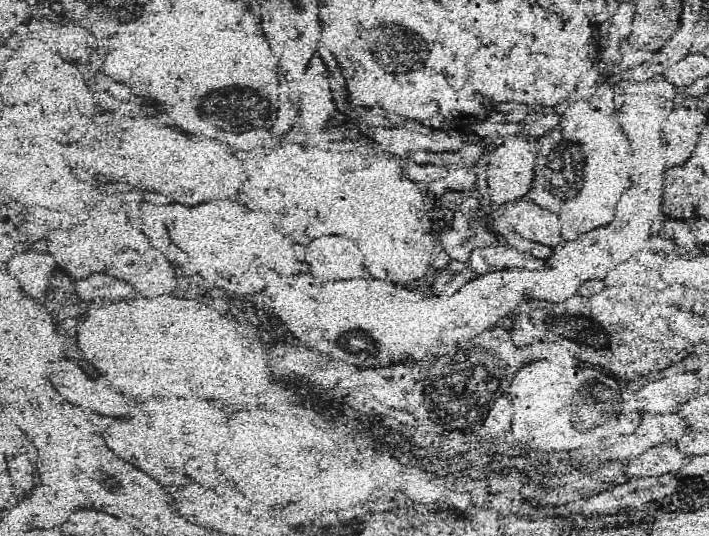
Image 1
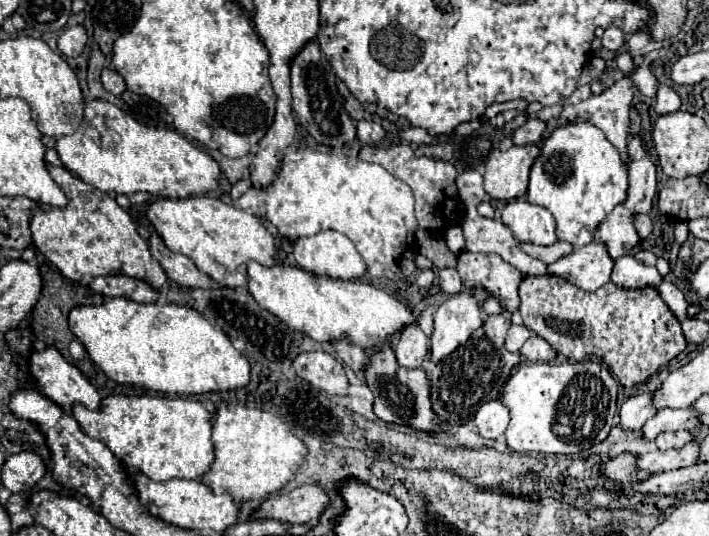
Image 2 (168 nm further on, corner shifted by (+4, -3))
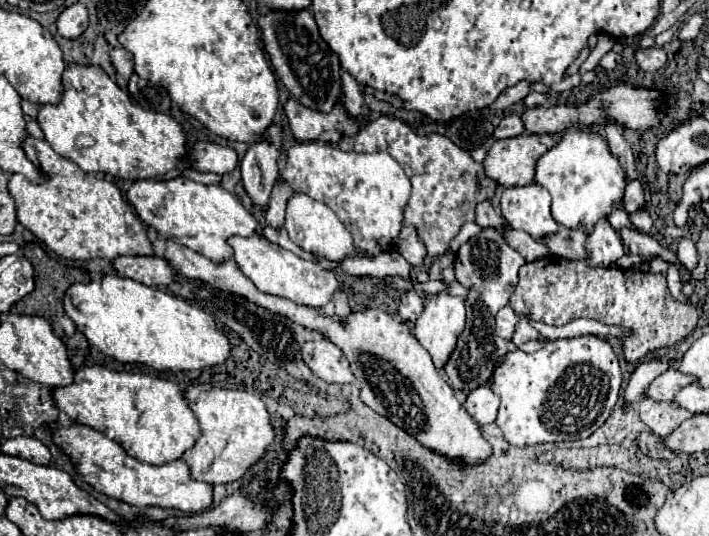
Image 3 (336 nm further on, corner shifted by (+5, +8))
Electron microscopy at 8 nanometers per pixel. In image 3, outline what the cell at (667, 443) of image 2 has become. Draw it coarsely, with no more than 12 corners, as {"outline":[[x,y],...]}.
{"outline":[[640,401],[638,415],[662,439],[690,411],[674,401]]}

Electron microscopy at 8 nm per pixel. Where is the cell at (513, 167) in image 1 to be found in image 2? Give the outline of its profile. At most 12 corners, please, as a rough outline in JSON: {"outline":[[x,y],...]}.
{"outline":[[536,145],[491,150],[485,192],[493,200],[525,196]]}

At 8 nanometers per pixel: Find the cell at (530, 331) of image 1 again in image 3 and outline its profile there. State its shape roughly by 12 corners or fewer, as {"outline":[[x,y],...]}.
{"outline":[[508,305],[496,315],[496,335],[510,339],[516,313]]}

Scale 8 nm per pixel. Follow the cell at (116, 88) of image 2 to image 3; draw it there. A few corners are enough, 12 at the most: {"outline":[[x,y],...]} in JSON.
{"outline":[[112,49],[116,71],[128,79],[134,71],[132,55],[126,49]]}

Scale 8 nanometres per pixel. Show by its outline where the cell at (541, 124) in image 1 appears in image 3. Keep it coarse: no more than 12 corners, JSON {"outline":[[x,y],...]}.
{"outline":[[508,115],[494,129],[494,139],[524,133],[520,117]]}

